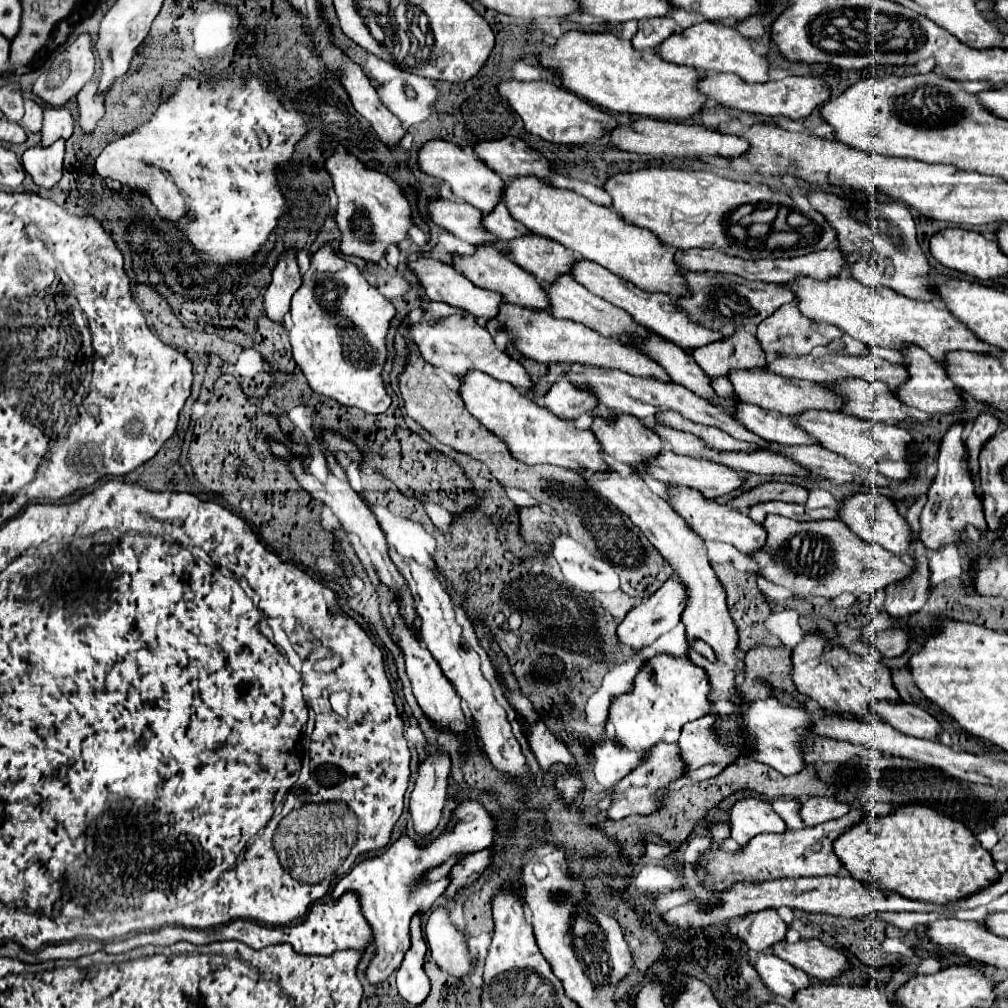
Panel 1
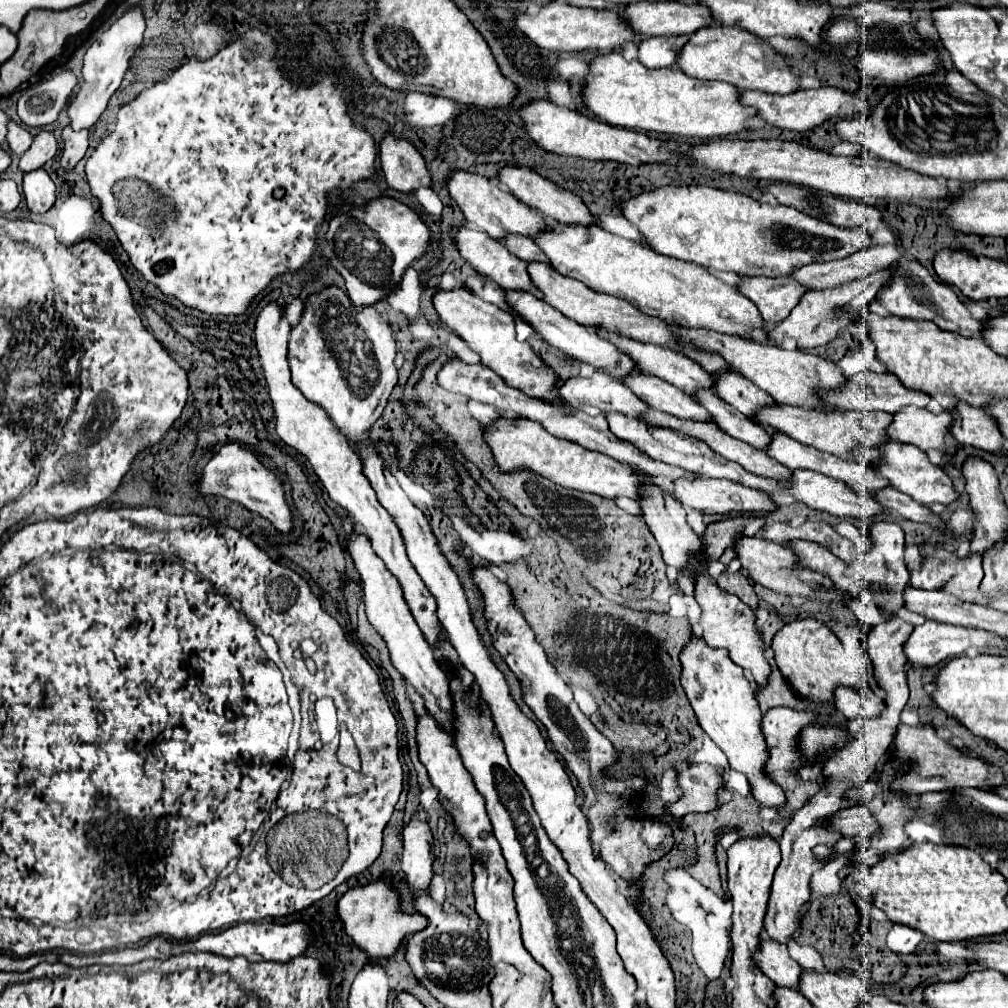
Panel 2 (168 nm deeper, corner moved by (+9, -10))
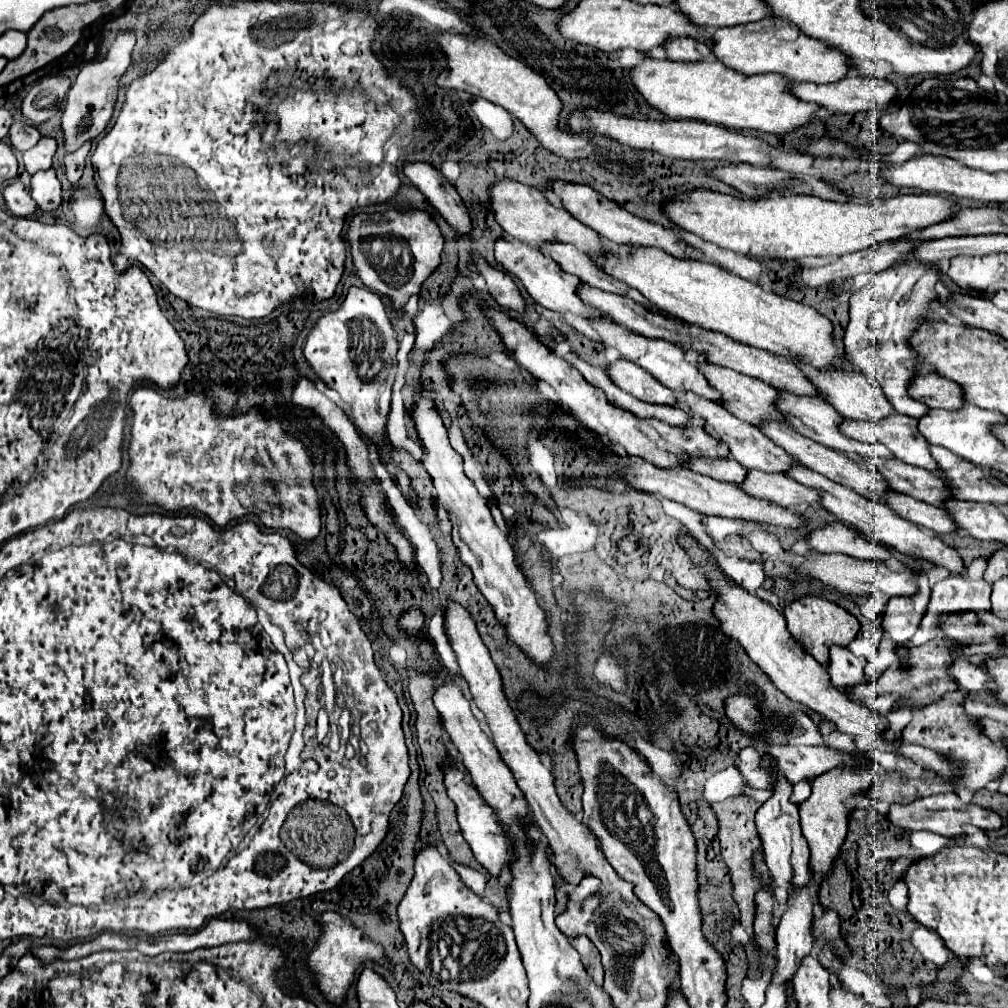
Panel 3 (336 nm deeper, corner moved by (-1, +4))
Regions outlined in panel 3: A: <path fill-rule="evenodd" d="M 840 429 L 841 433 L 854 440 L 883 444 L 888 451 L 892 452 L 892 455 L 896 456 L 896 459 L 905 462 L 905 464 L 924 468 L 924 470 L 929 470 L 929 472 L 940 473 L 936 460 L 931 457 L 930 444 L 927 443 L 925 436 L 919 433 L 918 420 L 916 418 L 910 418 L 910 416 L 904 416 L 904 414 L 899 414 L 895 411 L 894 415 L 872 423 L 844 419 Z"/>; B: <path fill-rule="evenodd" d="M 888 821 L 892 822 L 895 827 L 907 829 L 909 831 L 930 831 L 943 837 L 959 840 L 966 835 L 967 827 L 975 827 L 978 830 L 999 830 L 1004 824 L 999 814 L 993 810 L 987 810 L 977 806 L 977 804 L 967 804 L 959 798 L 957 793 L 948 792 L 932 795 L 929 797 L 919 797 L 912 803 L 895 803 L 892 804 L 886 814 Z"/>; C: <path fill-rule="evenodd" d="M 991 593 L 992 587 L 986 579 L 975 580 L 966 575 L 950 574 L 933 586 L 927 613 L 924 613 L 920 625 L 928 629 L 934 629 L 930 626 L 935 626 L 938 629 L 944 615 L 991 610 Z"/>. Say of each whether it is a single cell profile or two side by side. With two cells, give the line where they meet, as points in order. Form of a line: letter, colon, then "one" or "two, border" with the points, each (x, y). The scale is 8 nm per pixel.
A: one
B: one
C: one

